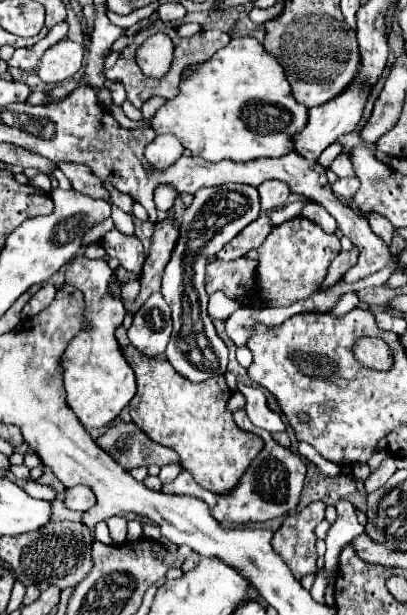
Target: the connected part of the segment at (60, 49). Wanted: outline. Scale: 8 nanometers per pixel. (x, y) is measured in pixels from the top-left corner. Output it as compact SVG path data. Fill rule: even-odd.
M62 40L44 52L44 56L40 58L38 76L46 84L60 84L72 78L82 68L82 60L84 46L72 40Z

